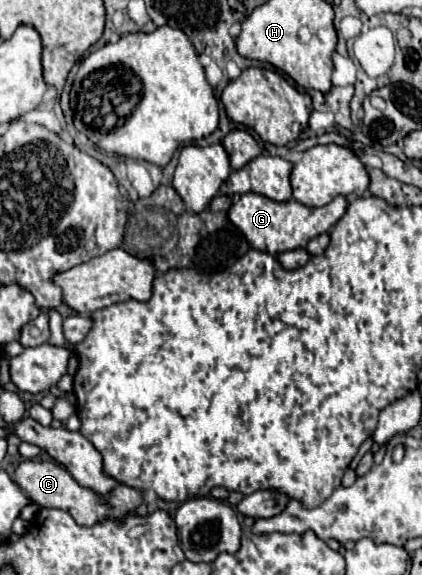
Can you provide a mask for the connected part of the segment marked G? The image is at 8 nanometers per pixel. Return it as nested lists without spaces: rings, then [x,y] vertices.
[[[245,193],[229,209],[229,219],[237,229],[243,231],[251,247],[265,251],[269,255],[277,255],[283,251],[305,247],[307,241],[315,239],[317,235],[329,233],[331,227],[339,221],[339,217],[343,217],[345,211],[347,211],[347,199],[343,195],[335,197],[331,203],[323,207],[305,207],[303,203],[297,201],[279,203],[259,193]]]

